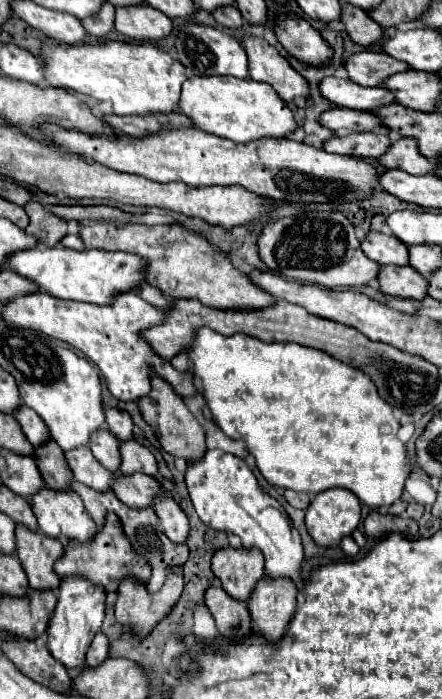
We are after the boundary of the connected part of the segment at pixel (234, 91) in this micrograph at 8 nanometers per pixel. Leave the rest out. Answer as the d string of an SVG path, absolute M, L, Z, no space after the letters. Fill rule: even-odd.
M231 75L185 79L179 111L191 119L193 127L217 137L231 139L235 143L247 143L259 137L285 137L287 133L297 129L291 109L267 83L237 79Z

